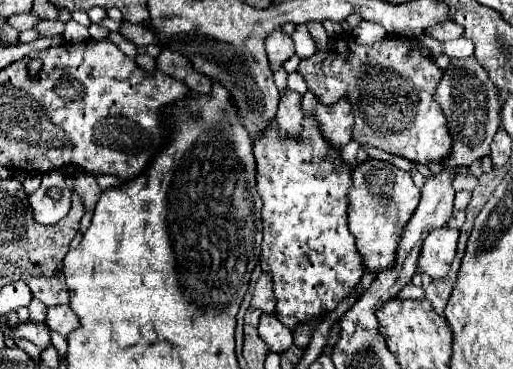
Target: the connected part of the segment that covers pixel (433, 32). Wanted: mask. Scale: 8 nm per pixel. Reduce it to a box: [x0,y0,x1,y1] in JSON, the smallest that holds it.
[426,22,464,42]

